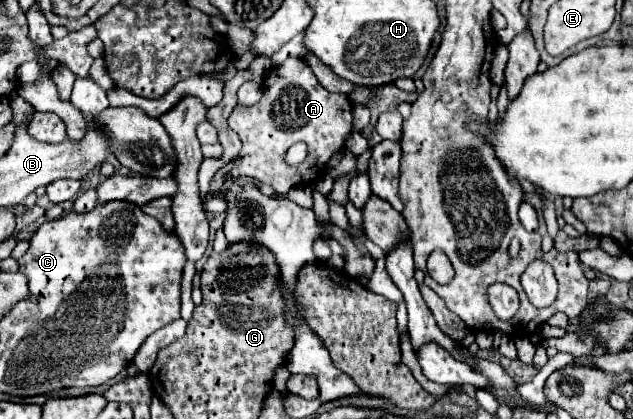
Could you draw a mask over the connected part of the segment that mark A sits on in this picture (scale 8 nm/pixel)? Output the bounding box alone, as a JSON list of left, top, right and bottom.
[228,58,352,196]

